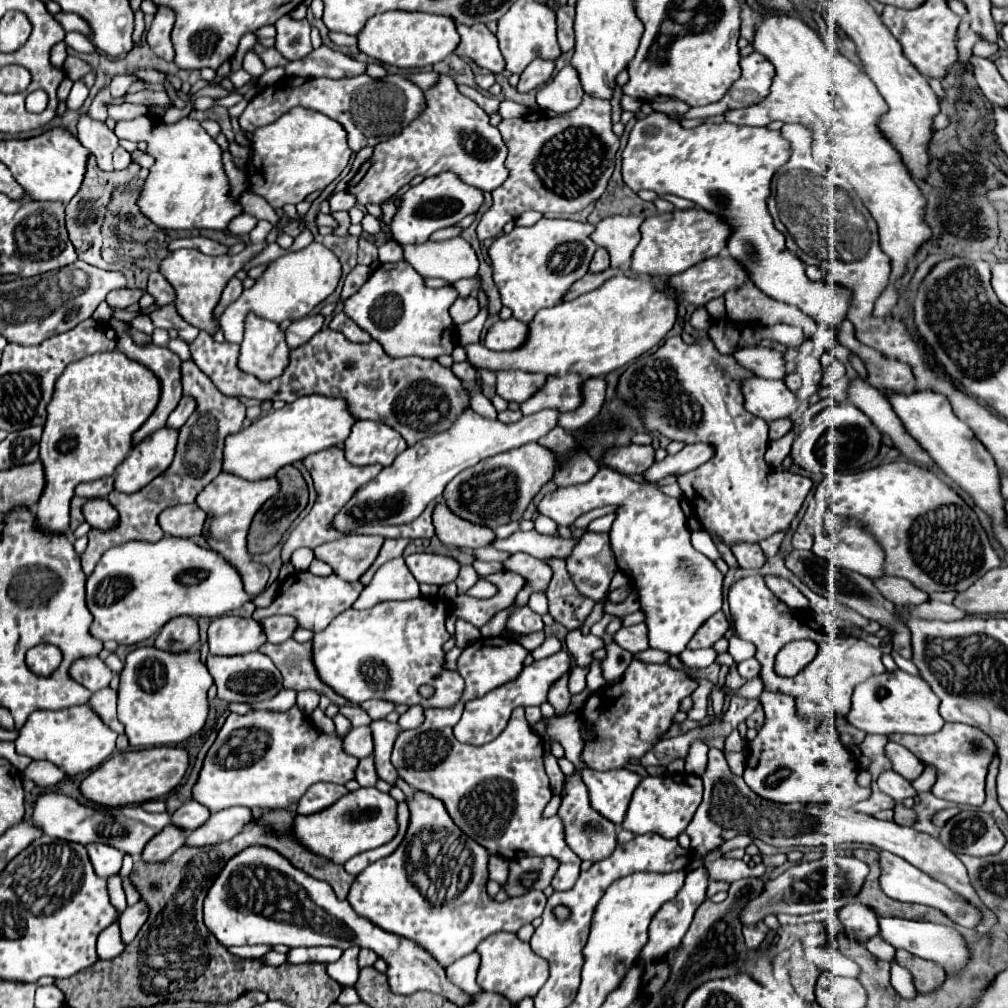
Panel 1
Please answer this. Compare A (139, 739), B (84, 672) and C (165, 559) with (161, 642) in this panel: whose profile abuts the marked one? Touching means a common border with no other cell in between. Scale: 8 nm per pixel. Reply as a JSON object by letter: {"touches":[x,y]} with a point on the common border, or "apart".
{"A":{"touches":[172,651]},"B":"apart","C":{"touches":[171,619]}}

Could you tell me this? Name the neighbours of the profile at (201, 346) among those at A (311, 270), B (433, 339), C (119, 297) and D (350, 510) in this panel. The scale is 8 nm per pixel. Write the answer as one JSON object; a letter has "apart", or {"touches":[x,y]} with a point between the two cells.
{"A":{"touches":[232,342]},"B":{"touches":[400,356]},"C":"apart","D":{"touches":[441,431]}}

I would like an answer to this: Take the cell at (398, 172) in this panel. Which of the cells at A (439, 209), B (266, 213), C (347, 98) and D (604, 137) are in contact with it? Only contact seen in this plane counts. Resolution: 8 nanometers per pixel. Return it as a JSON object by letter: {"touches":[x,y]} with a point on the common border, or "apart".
{"A":{"touches":[458,177]},"B":"apart","C":{"touches":[409,123]},"D":{"touches":[505,159]}}

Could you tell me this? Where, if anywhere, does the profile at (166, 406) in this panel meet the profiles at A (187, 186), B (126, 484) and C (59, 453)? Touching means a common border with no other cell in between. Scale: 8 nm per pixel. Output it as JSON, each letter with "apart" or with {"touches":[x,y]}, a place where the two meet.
{"A":"apart","B":{"touches":[148,435]},"C":{"touches":[159,387]}}

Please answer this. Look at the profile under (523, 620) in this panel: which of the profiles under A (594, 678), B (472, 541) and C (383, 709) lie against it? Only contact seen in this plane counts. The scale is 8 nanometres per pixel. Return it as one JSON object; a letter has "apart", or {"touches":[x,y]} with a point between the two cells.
{"A":"apart","B":"apart","C":"apart"}

